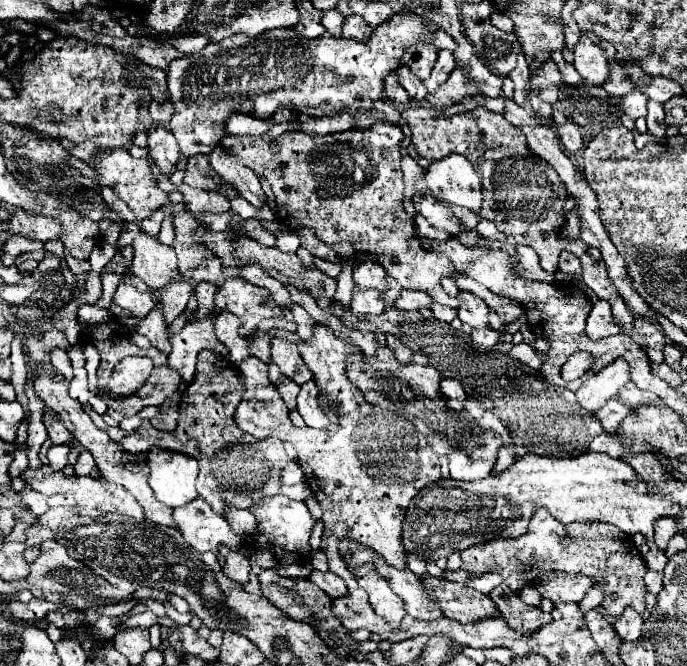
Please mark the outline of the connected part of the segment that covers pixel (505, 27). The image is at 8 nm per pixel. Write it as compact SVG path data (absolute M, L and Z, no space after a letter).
M495 9L490 16L490 21L494 26L502 31L508 33L512 32L513 22L509 16L506 16L506 14L503 13L504 12L500 12L500 10Z

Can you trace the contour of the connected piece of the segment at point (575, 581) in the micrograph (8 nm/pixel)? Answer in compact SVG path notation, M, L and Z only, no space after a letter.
M558 574L556 578L548 578L544 584L532 584L544 598L556 602L580 602L586 594L586 590L592 586L592 580L586 576L570 576L570 574Z

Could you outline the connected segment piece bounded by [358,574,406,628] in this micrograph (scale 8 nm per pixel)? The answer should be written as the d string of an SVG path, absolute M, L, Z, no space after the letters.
M370 574L370 576L358 578L358 584L368 592L370 606L374 608L374 612L382 616L392 628L398 628L406 610L404 610L402 598L392 592L388 582L378 574Z

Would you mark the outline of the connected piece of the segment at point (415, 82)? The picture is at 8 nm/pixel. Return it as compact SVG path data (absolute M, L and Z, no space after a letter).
M400 64L398 70L396 70L396 74L398 74L398 80L400 80L402 88L410 94L412 100L418 100L418 102L420 102L420 100L426 98L426 86L424 86L424 82L418 80L418 78L410 72L410 68L406 68L406 64Z

